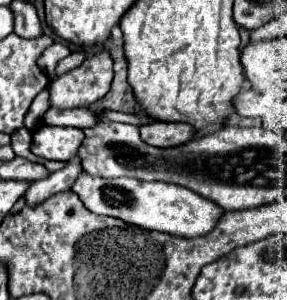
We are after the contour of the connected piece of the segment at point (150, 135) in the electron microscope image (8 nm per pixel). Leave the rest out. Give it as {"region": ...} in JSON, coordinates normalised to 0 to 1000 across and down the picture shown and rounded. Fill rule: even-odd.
{"region":[[[533,403],[519,417],[484,423],[491,463],[533,490],[617,490],[666,470],[686,437],[659,410],[582,410],[582,403]]]}

